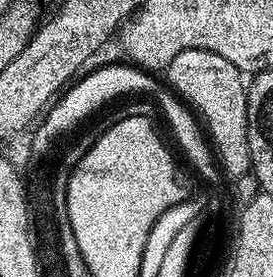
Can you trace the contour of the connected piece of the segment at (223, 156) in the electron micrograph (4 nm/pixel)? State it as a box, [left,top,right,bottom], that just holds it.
[165,48,251,180]

